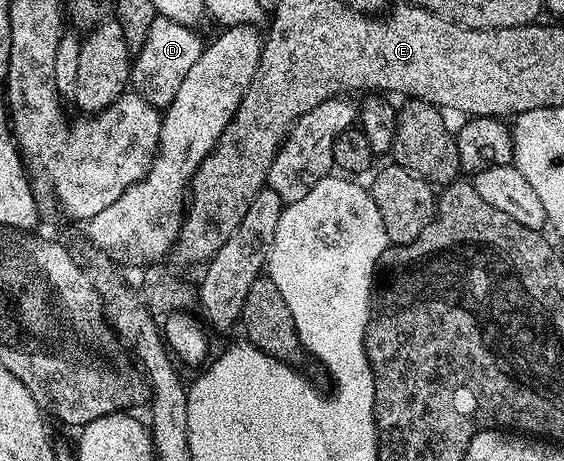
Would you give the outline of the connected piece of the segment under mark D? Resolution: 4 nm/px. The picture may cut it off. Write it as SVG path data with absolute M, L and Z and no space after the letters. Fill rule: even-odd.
M156 16L141 52L134 55L131 63L129 82L134 93L140 94L151 106L166 108L177 96L177 88L181 88L181 80L185 80L189 68L193 68L201 56L205 42L199 39L199 32L185 24Z

